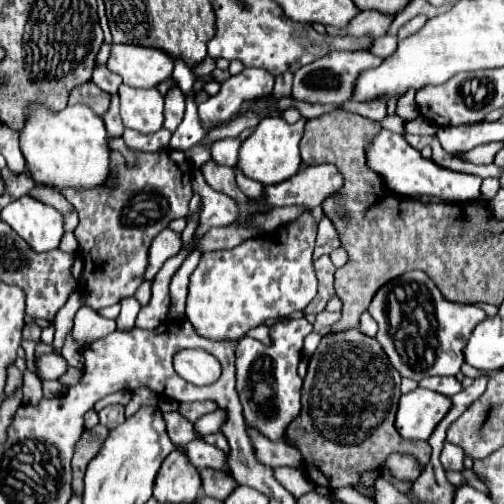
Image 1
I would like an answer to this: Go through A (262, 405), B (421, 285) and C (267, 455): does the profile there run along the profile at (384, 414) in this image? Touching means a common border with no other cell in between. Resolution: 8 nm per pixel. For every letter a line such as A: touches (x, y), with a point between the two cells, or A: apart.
A: touches (299, 410)
B: touches (387, 356)
C: touches (299, 451)

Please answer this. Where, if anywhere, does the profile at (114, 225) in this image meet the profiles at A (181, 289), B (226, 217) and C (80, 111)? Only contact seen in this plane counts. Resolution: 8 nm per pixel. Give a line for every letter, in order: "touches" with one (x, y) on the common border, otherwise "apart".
A: apart
B: touches (190, 184)
C: touches (96, 185)

